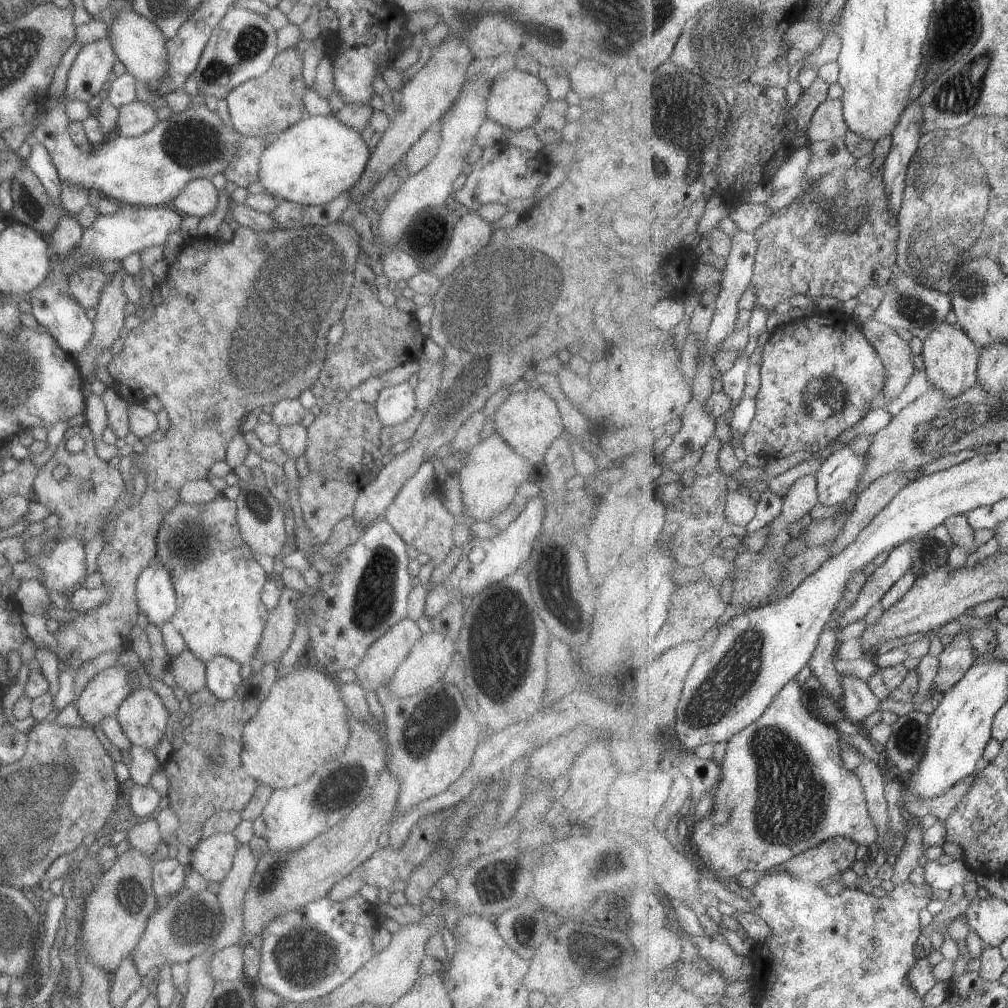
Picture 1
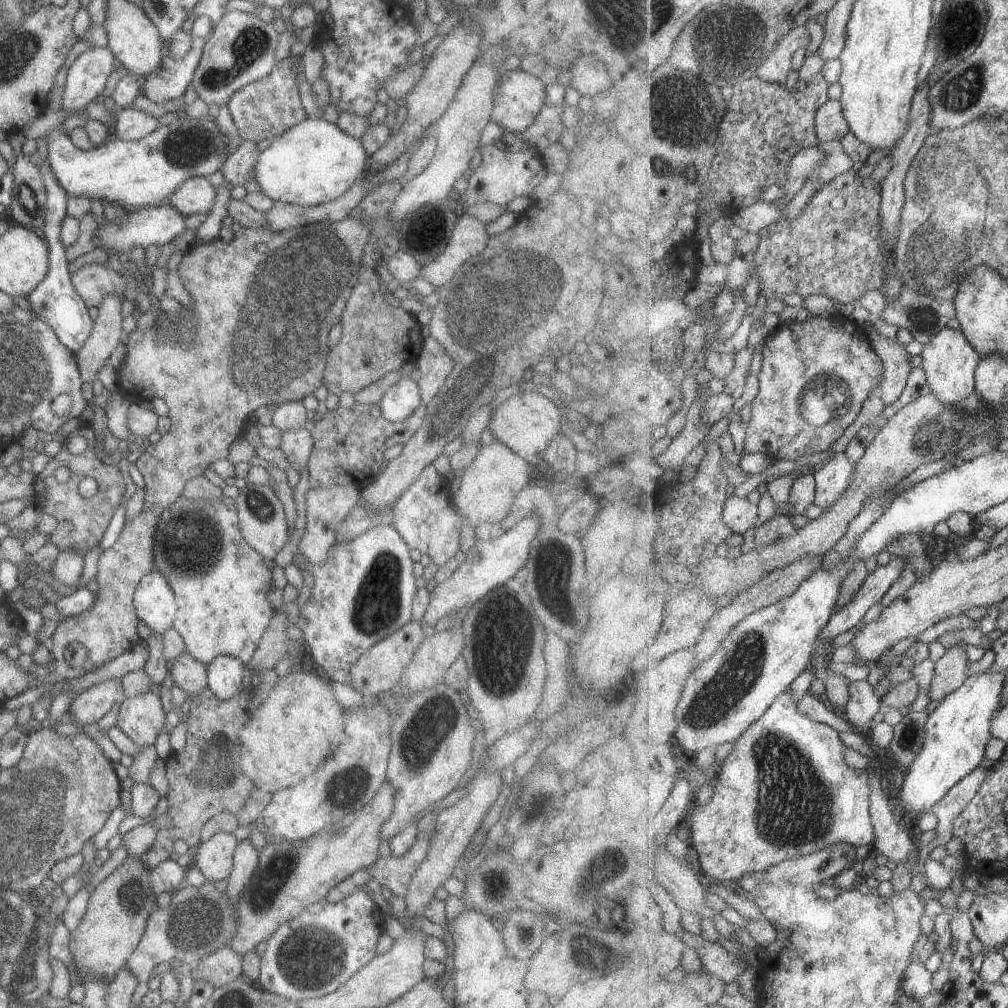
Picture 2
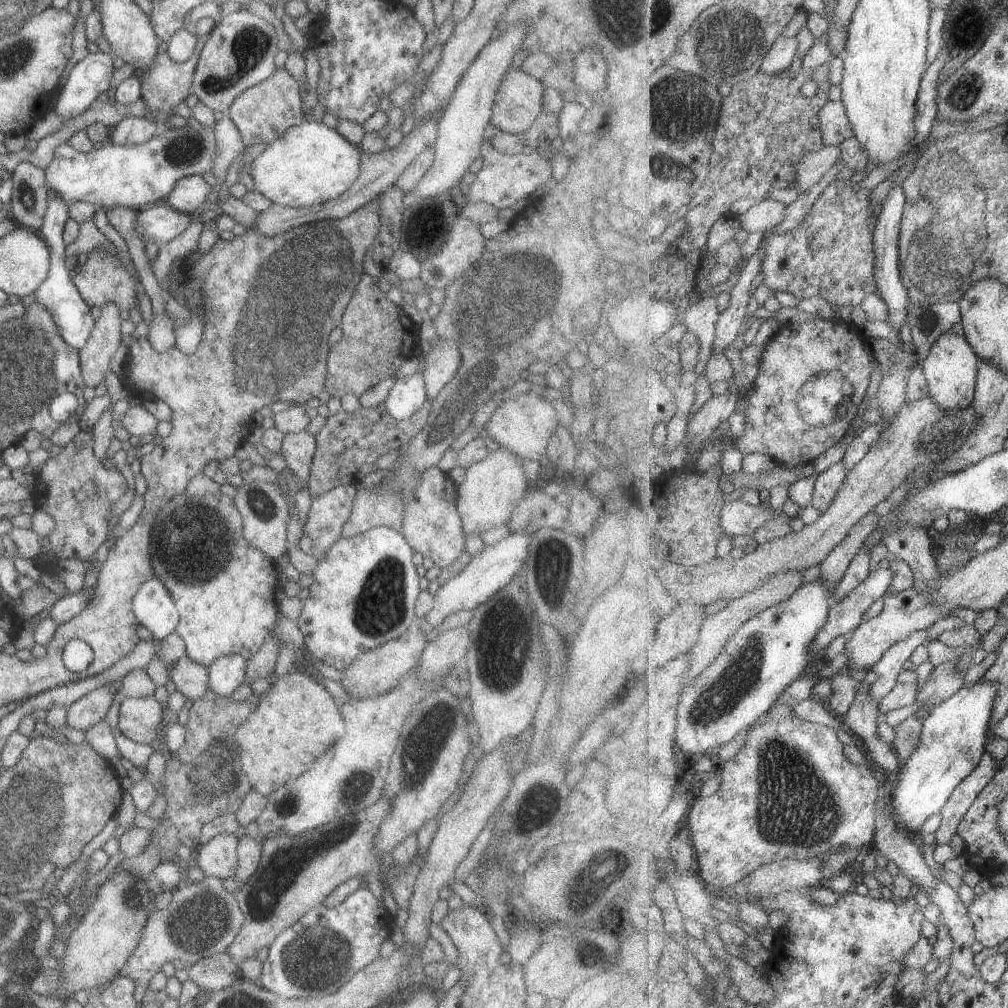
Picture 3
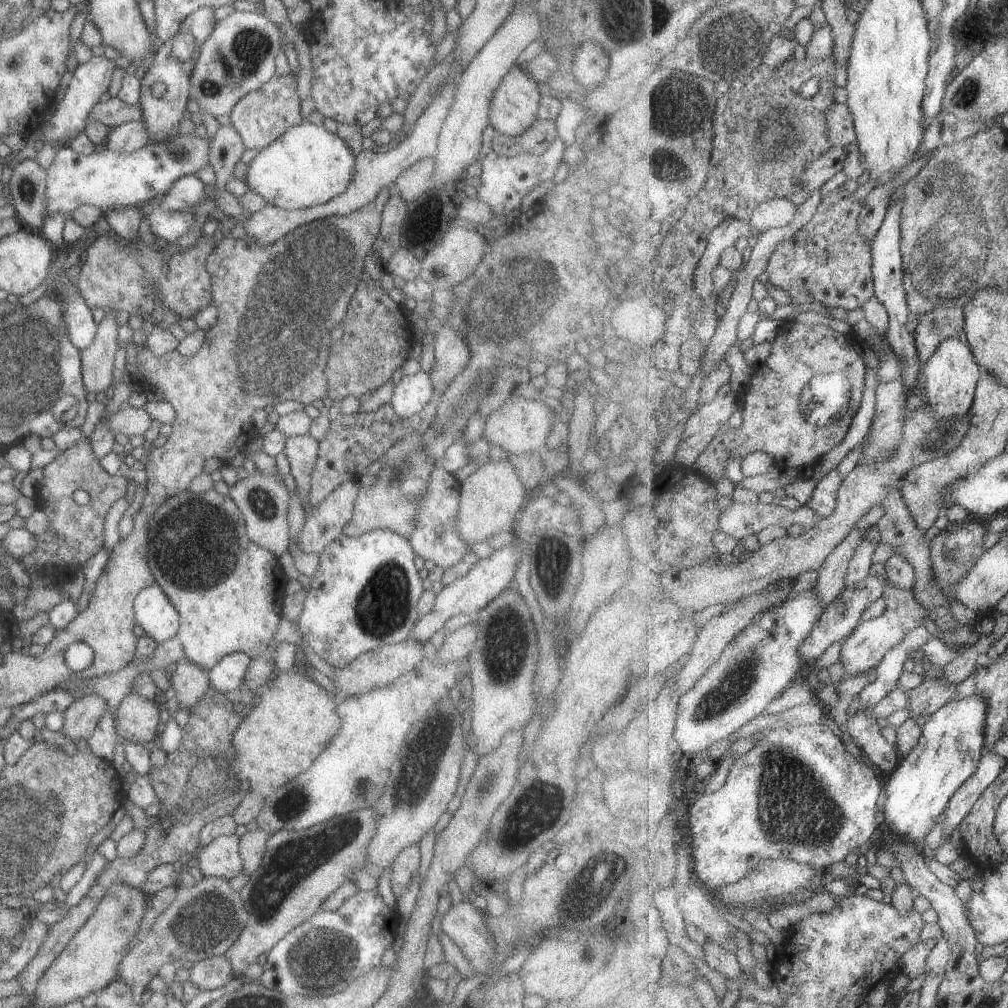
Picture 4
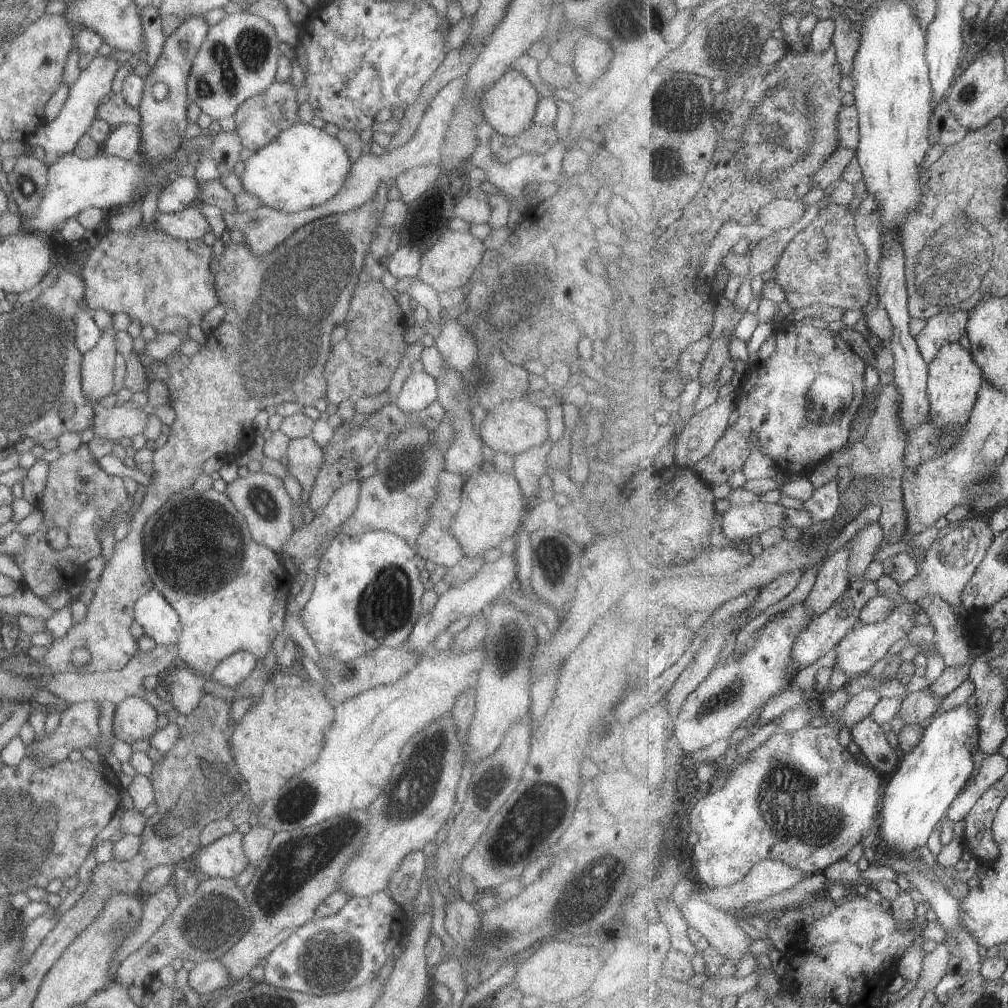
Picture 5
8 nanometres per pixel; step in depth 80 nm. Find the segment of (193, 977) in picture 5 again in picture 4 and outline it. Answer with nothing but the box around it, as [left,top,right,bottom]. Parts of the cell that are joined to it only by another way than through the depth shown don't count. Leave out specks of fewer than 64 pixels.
[188,955,233,991]

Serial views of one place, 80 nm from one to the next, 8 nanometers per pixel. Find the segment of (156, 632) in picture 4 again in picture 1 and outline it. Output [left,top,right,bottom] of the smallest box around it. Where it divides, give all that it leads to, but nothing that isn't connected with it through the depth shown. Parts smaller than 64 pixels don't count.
[135,558,175,626]

